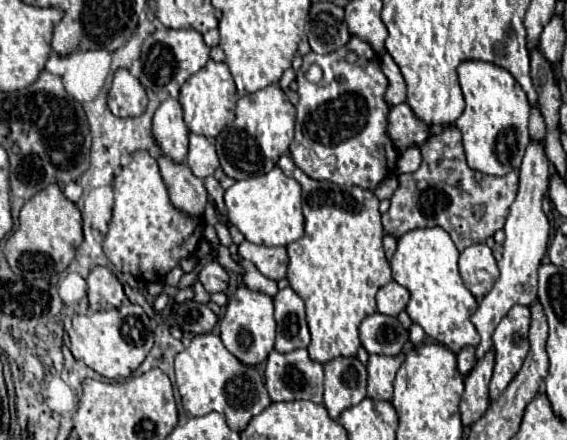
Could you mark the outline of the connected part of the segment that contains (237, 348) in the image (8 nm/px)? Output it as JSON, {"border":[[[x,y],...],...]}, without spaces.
{"border":[[[241,284],[227,302],[225,316],[219,322],[219,332],[221,332],[221,340],[223,340],[225,348],[235,358],[239,358],[247,366],[257,366],[259,362],[263,362],[269,356],[269,352],[273,350],[273,342],[275,342],[273,298]]]}

